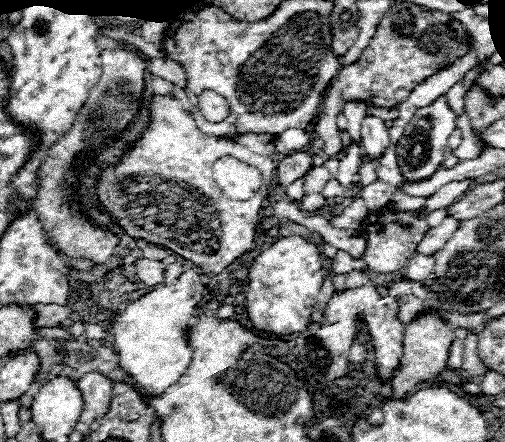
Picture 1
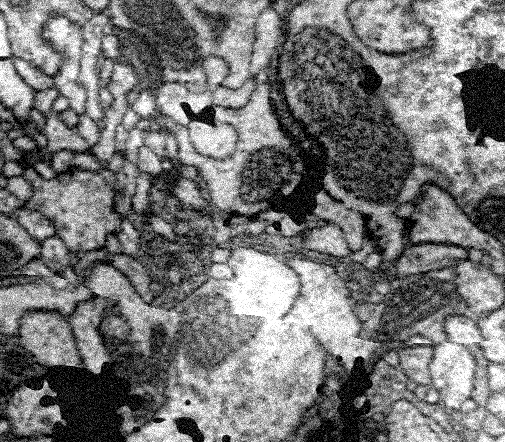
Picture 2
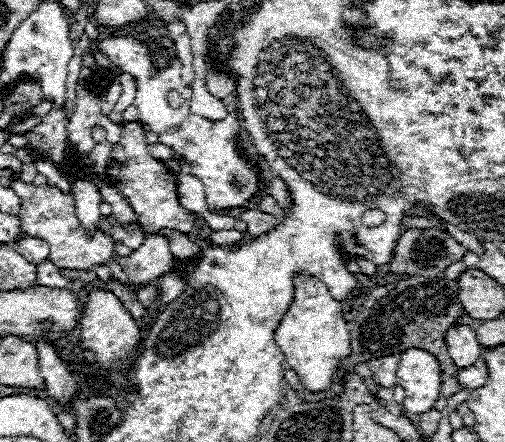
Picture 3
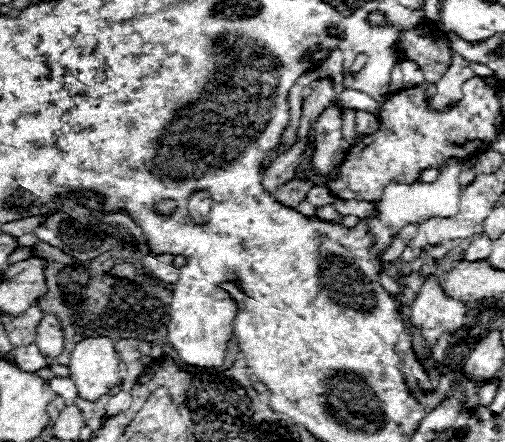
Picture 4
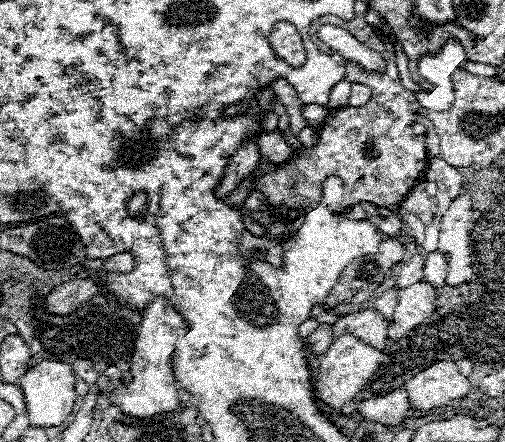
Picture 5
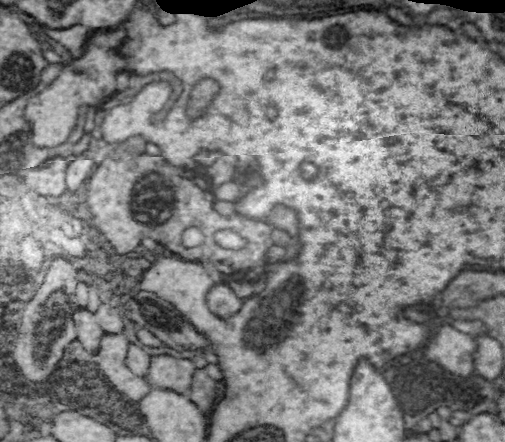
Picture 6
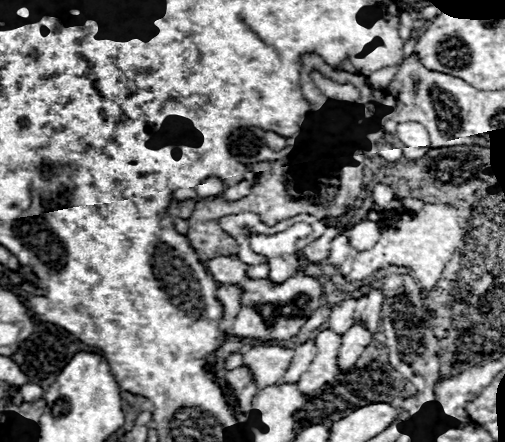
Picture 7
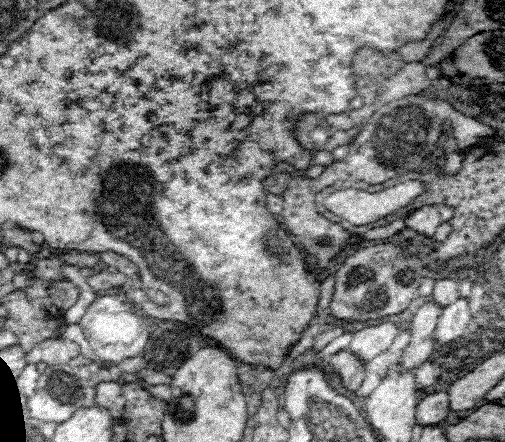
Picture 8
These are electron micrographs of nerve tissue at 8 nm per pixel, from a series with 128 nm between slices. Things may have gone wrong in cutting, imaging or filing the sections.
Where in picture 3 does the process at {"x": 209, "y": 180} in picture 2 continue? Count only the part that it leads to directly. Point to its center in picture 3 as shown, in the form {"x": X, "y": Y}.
{"x": 229, "y": 181}

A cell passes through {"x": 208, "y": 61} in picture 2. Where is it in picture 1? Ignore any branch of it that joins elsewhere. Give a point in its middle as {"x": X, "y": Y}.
{"x": 213, "y": 108}

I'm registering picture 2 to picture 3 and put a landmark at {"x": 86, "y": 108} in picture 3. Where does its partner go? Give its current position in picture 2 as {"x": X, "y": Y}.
{"x": 105, "y": 97}

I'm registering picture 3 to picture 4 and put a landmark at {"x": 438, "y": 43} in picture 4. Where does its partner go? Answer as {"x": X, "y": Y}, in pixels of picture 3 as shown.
{"x": 90, "y": 78}

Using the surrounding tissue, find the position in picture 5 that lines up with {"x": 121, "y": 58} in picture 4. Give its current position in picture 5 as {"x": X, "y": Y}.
{"x": 70, "y": 57}

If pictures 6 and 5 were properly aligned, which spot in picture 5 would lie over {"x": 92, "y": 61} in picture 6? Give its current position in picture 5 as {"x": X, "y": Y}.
{"x": 398, "y": 2}

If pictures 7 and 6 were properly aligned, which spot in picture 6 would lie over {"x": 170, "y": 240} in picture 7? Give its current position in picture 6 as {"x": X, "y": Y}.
{"x": 292, "y": 265}

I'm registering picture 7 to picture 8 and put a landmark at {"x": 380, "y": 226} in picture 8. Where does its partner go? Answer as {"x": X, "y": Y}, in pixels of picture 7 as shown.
{"x": 276, "y": 262}

